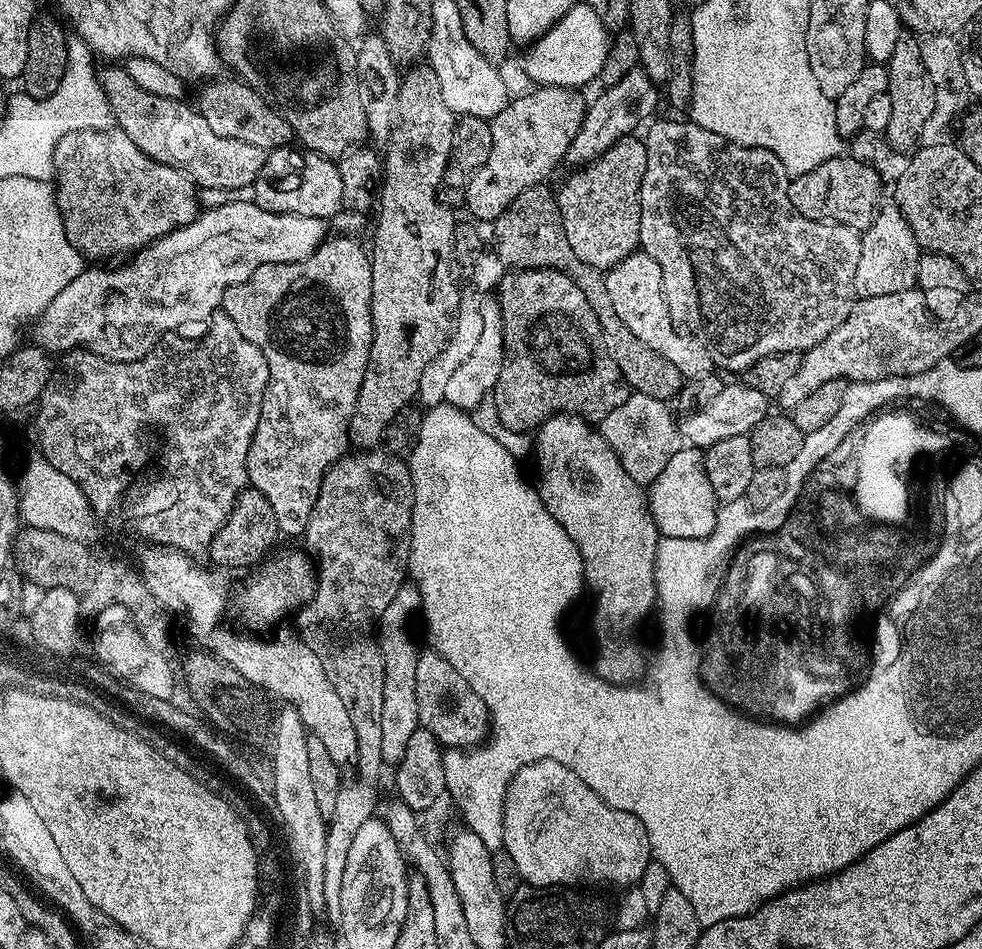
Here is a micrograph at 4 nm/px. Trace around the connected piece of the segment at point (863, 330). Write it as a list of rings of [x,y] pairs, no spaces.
[[[907,288],[894,294],[878,294],[877,296],[865,296],[853,303],[850,314],[818,346],[808,349],[800,357],[798,374],[794,374],[782,386],[778,403],[781,409],[791,410],[802,398],[808,397],[813,390],[818,390],[822,382],[831,380],[881,380],[887,376],[913,376],[925,369],[925,365],[941,358],[941,353],[953,348],[956,340],[960,340],[960,328],[956,332],[944,332],[944,328],[924,328],[924,312],[920,312],[920,302],[925,297],[916,288]]]

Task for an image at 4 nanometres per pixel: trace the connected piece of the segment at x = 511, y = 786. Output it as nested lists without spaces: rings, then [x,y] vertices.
[[[557,760],[527,764],[512,775],[504,795],[503,851],[514,858],[521,881],[561,886],[576,886],[579,880],[632,886],[654,858],[639,818],[603,800]]]

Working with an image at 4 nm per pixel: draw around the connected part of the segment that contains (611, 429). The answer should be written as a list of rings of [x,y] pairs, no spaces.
[[[632,392],[622,406],[614,406],[600,422],[604,440],[622,462],[626,474],[641,486],[651,486],[665,469],[666,462],[682,447],[680,425],[677,417],[672,417],[673,409],[668,407],[665,401],[650,398],[650,394]]]

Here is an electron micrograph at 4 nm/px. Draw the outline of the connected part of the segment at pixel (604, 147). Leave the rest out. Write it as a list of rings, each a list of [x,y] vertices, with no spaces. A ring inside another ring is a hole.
[[[637,70],[626,74],[622,82],[614,82],[600,90],[604,92],[598,93],[585,107],[582,126],[568,148],[567,163],[580,166],[585,162],[597,160],[624,136],[633,135],[637,131],[635,128],[639,126],[640,120],[647,121],[648,112],[654,111],[656,103],[662,100],[661,93],[659,96],[656,88],[657,85],[643,70]]]

